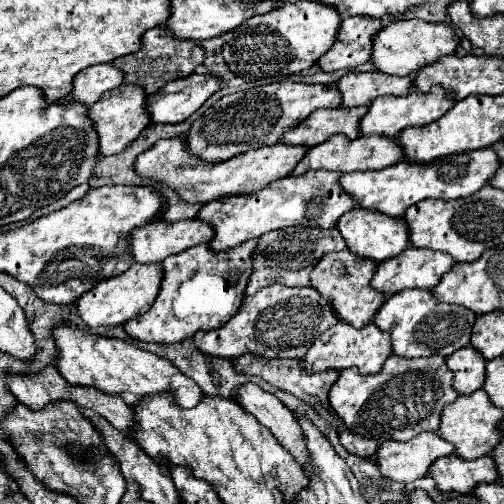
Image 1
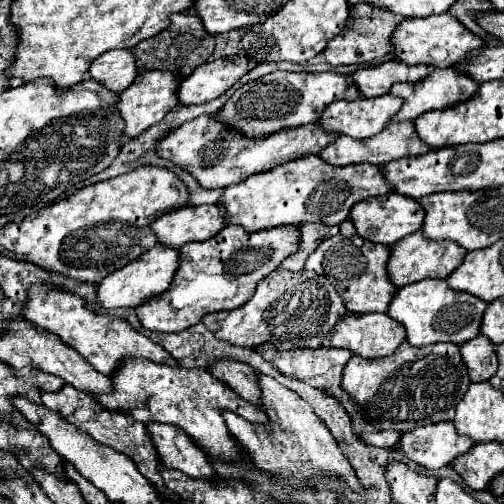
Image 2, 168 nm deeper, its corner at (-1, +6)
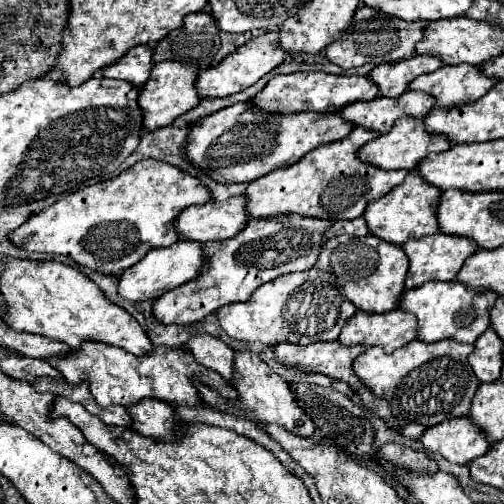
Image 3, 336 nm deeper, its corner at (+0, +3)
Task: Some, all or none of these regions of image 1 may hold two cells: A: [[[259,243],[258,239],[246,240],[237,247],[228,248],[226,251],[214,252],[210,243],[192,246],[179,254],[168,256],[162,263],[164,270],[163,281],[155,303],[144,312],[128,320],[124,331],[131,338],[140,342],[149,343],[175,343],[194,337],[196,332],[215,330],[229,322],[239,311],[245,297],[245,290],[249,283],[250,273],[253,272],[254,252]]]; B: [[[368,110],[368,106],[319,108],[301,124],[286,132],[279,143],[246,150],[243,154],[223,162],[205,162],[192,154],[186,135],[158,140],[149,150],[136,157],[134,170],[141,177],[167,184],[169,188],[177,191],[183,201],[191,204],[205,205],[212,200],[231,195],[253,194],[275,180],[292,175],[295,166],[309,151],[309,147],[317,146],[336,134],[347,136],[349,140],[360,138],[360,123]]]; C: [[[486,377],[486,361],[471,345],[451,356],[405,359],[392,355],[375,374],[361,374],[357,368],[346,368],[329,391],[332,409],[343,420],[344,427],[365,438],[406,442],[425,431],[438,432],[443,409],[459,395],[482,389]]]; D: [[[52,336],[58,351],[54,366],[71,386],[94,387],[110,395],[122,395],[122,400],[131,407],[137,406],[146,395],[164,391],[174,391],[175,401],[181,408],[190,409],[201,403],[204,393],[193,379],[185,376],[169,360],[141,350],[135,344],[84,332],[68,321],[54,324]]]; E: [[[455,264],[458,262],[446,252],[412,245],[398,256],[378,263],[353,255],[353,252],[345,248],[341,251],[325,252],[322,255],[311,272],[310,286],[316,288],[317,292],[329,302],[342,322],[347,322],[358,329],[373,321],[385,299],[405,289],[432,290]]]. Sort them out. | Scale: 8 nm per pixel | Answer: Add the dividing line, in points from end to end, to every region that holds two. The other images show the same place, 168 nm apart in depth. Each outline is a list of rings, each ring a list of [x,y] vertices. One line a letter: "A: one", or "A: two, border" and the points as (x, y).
A: one
B: two, border (281, 141), (295, 145), (308, 147)
C: two, border (446, 357), (446, 366), (453, 377), (452, 385), (459, 394)
D: one
E: two, border (378, 263), (369, 283), (386, 298)

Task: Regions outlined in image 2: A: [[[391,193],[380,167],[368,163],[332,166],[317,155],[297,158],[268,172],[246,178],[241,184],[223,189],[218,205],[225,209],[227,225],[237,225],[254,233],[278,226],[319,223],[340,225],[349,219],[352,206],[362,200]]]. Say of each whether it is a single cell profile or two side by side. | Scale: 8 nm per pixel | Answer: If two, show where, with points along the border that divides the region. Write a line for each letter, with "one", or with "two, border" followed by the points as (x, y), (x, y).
A: one

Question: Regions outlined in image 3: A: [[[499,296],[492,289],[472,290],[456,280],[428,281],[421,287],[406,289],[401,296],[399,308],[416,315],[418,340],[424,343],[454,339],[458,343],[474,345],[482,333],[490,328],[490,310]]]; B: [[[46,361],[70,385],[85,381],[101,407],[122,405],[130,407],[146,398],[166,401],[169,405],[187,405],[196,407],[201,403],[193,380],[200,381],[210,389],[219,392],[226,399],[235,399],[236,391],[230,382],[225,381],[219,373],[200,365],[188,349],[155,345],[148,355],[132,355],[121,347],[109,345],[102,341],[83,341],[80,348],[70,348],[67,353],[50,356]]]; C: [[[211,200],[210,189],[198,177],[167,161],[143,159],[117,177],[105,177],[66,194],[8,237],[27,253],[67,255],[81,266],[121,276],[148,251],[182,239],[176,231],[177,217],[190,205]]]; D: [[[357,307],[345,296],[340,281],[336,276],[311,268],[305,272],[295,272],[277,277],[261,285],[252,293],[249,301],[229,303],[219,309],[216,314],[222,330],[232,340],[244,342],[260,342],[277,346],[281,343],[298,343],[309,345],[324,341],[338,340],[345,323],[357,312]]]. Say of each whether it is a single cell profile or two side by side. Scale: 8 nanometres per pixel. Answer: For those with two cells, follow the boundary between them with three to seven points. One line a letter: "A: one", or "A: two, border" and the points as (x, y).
A: one
B: one
C: one
D: one

